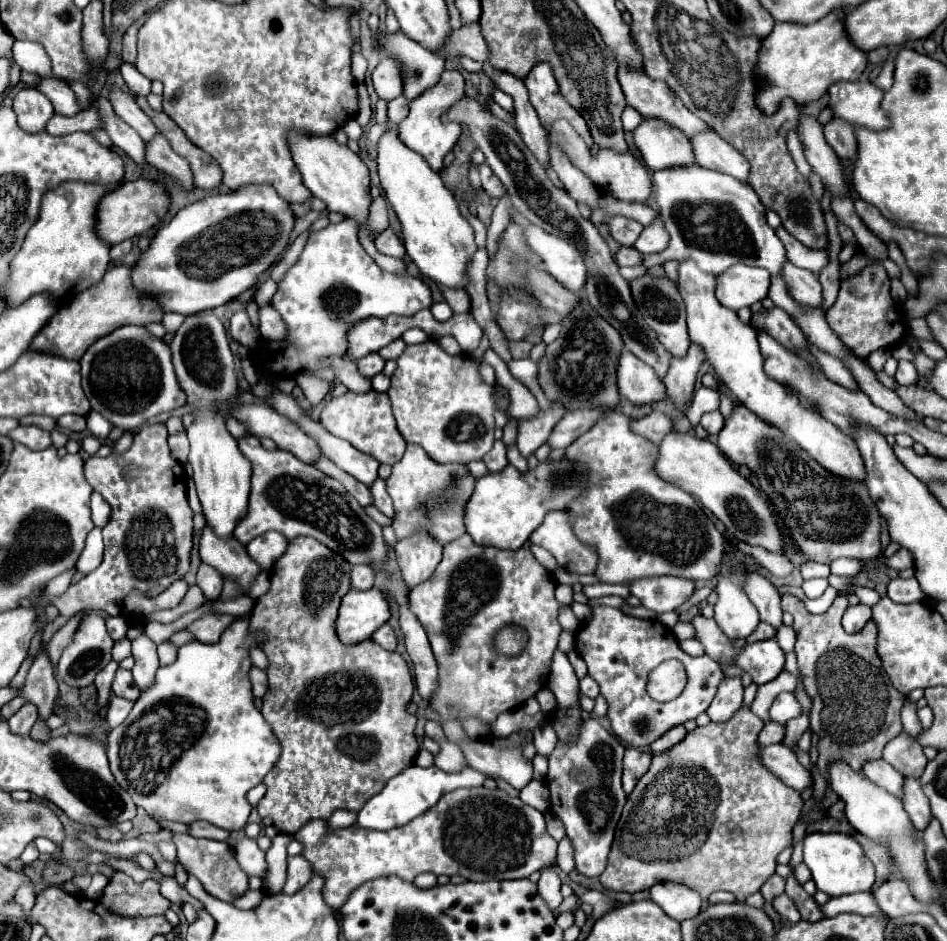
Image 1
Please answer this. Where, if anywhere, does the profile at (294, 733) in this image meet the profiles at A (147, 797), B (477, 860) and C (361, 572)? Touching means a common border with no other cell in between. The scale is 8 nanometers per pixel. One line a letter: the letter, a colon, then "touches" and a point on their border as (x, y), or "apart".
A: touches (276, 739)
B: touches (309, 821)
C: touches (349, 578)

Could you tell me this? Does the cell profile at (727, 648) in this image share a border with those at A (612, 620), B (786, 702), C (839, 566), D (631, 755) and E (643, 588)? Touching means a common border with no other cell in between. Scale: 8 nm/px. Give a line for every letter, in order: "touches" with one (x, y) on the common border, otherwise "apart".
A: touches (712, 658)
B: apart
C: apart
D: apart
E: apart

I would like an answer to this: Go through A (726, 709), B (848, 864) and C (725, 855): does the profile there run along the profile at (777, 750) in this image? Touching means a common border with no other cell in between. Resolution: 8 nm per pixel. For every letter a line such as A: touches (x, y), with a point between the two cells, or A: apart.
A: apart
B: apart
C: touches (774, 773)

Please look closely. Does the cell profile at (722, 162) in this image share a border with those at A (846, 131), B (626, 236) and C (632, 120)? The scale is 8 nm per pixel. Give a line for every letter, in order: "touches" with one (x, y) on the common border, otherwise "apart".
A: apart
B: apart
C: apart

